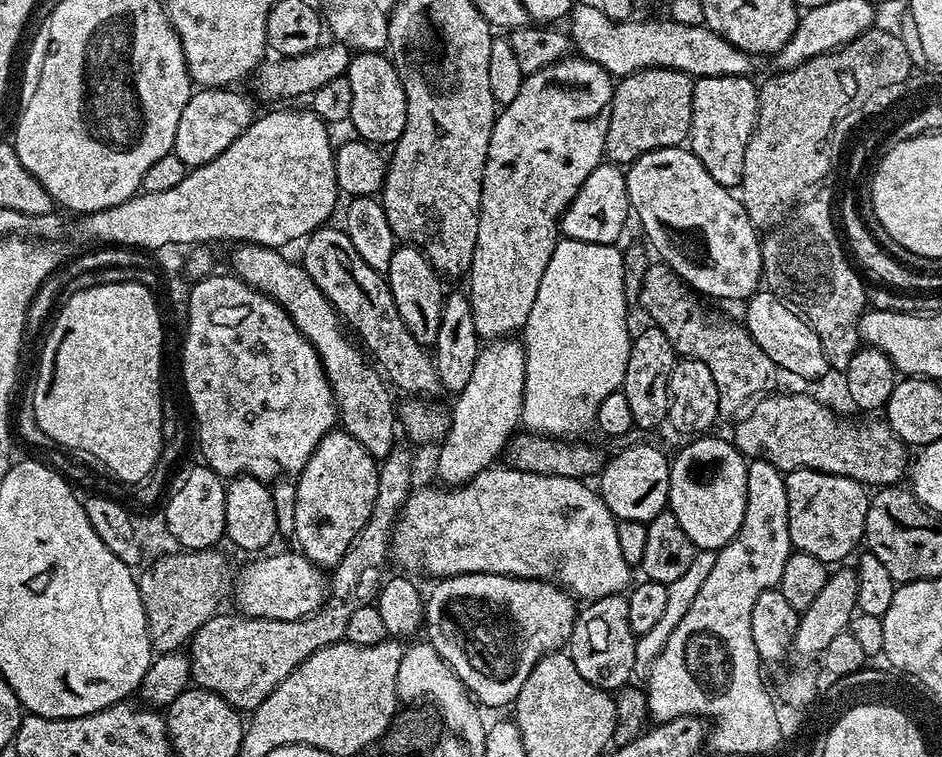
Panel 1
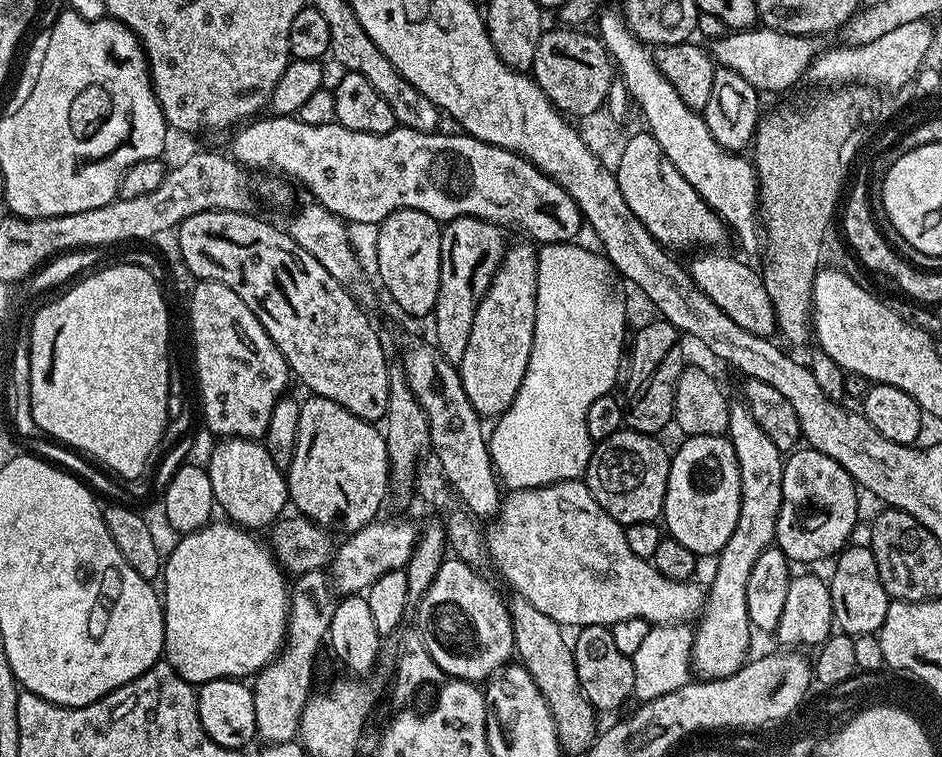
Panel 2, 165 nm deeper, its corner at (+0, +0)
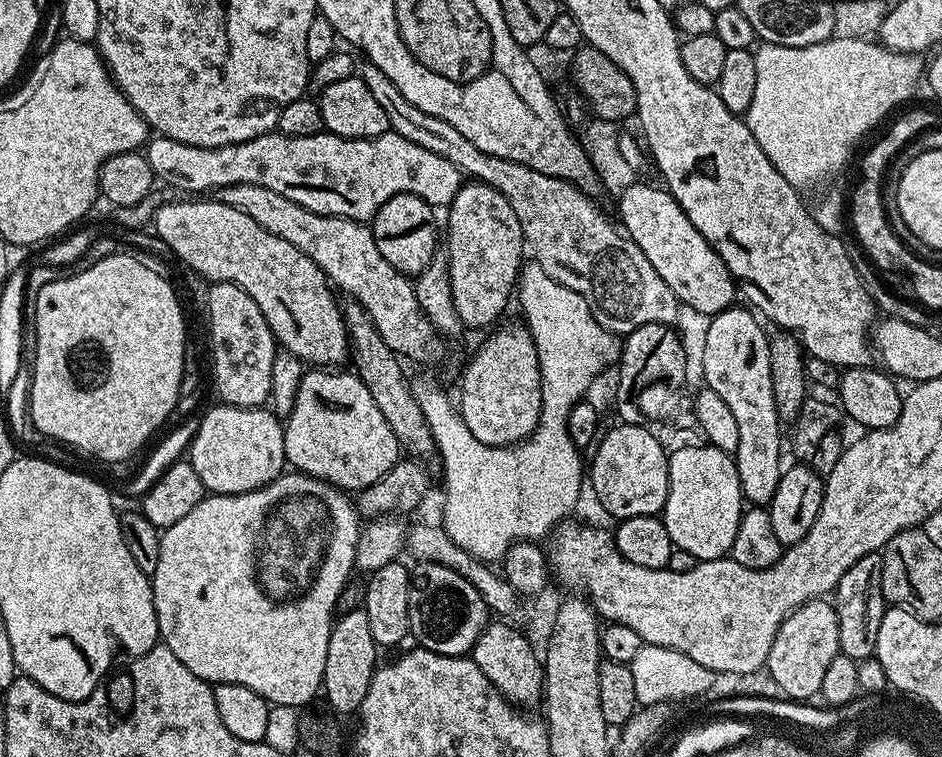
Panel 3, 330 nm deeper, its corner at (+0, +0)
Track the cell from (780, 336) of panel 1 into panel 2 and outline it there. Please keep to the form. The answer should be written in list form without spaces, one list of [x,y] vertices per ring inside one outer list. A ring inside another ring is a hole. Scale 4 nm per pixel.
[[[708,250],[705,256],[697,258],[693,264],[690,264],[690,271],[694,282],[742,330],[750,330],[750,334],[771,337],[777,331],[776,315],[774,306],[770,302],[770,294],[766,294],[764,289],[764,277],[759,271],[756,272],[748,264],[743,264],[740,260],[735,260],[732,256],[723,256],[720,250]]]

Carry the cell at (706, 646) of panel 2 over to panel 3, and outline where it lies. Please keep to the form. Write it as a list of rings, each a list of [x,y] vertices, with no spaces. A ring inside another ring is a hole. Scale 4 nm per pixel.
[[[733,306],[711,317],[706,337],[706,350],[703,355],[704,383],[710,390],[714,390],[714,394],[719,394],[722,397],[722,402],[726,402],[726,406],[730,406],[730,411],[734,413],[734,419],[738,421],[738,450],[734,454],[734,459],[736,461],[736,469],[738,470],[738,478],[740,479],[740,489],[744,492],[745,501],[752,506],[768,506],[771,505],[774,494],[778,490],[778,482],[780,481],[780,473],[782,471],[782,463],[780,464],[780,428],[782,428],[782,421],[778,418],[778,410],[774,402],[774,386],[770,386],[769,333],[764,333],[763,326],[747,312],[747,310],[749,311],[747,307],[744,308]]]

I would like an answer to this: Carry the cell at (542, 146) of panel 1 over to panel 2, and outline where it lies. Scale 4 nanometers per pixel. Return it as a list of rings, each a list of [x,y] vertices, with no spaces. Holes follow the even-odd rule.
[[[531,243],[528,244],[505,247],[498,270],[474,314],[470,343],[458,365],[466,398],[481,418],[499,418],[504,415],[522,386],[522,378],[530,362],[536,321],[537,249]]]

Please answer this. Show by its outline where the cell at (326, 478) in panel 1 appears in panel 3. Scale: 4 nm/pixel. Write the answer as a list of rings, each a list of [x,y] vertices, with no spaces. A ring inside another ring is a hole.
[[[324,366],[305,371],[298,398],[294,398],[294,410],[284,424],[284,458],[293,469],[356,494],[381,480],[401,459],[402,449],[394,430],[390,430],[390,422],[386,422],[386,414],[378,410],[374,397],[359,376],[352,370],[340,371],[344,370],[329,370]]]

